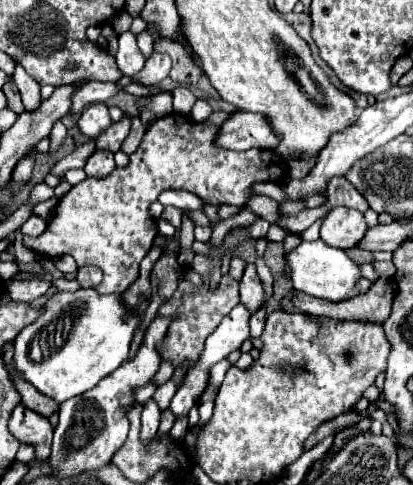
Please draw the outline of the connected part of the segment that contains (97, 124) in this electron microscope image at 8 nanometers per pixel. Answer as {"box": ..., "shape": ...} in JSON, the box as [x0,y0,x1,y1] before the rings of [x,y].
{"box":[78,102,112,138],"shape":[[[98,102],[98,104],[90,104],[88,108],[84,108],[78,120],[78,126],[86,136],[96,138],[100,132],[104,132],[110,126],[110,122],[112,120],[108,114],[108,106],[104,102]]]}

